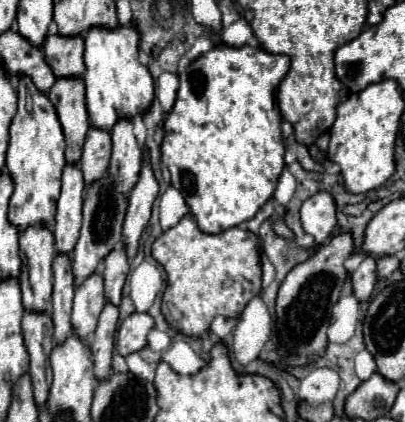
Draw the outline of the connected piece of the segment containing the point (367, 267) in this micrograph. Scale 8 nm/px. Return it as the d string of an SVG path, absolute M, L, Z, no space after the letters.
M366 257L360 267L352 273L352 285L354 285L354 295L358 297L358 301L368 301L372 291L374 291L374 283L376 283L376 259L374 257Z

